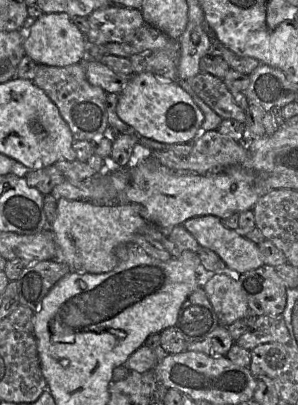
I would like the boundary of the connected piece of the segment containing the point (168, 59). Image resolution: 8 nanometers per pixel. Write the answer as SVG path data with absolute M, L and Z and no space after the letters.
M171 40L163 49L131 55L133 73L151 73L163 79L177 82L180 59L179 40Z

